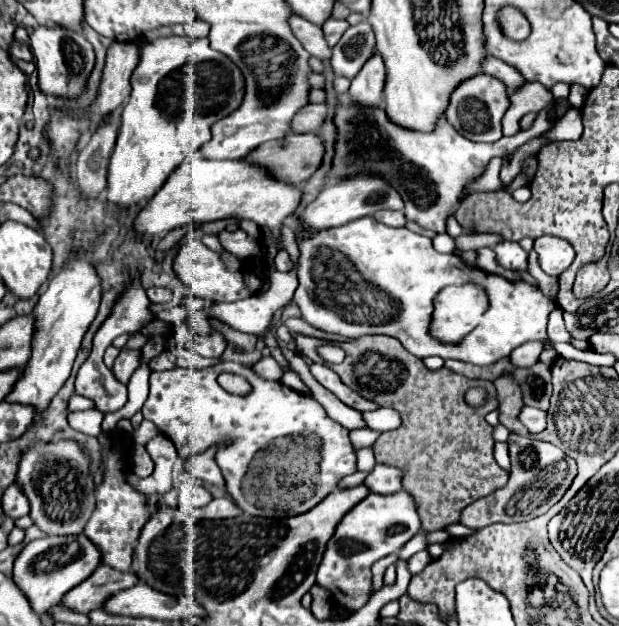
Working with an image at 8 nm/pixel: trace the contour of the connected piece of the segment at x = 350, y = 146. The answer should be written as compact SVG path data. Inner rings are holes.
M552 100L550 106L542 108L530 129L520 131L516 136L504 136L494 144L478 144L462 134L456 134L454 126L442 114L436 120L434 130L418 132L406 130L394 124L384 108L376 106L360 106L360 104L336 104L334 108L334 126L336 126L336 142L334 142L334 158L332 166L326 174L328 184L336 184L340 180L354 178L358 174L370 174L384 178L408 204L406 220L420 224L432 232L446 230L446 216L454 214L454 206L462 198L462 188L482 174L490 158L512 154L516 148L526 144L528 140L548 132L556 122L558 102Z

